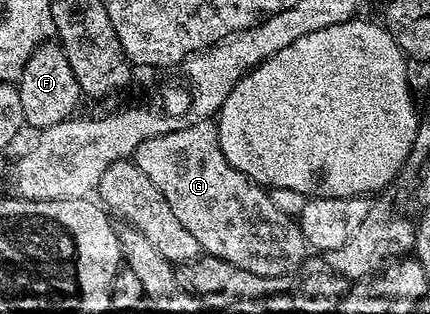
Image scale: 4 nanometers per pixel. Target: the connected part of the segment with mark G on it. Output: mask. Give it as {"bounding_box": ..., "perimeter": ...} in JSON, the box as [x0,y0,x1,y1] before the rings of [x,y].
{"bounding_box":[131,121,307,278],"perimeter":[[[190,121],[182,130],[143,140],[143,144],[139,144],[131,158],[139,169],[151,176],[155,188],[159,188],[167,204],[171,204],[171,212],[179,216],[179,224],[183,224],[183,228],[187,228],[187,232],[195,236],[204,253],[219,260],[227,260],[235,264],[235,268],[255,272],[255,276],[272,278],[292,275],[292,270],[304,260],[307,247],[296,217],[292,213],[288,214],[272,198],[274,195],[266,187],[252,182],[246,174],[229,163],[227,156],[223,154],[223,148],[219,146],[216,121]]]}

